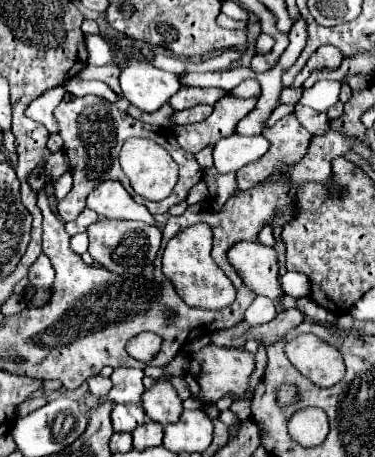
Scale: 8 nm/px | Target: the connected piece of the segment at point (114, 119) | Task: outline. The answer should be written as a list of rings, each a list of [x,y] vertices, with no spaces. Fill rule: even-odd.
[[[70,97],[70,99],[62,99],[62,103],[54,109],[54,117],[60,125],[60,135],[64,139],[64,153],[68,155],[70,159],[70,171],[74,175],[74,187],[72,191],[58,203],[58,213],[64,221],[74,221],[82,209],[86,207],[86,197],[88,193],[102,181],[106,179],[116,179],[124,185],[124,189],[142,205],[146,205],[146,209],[152,213],[152,215],[158,215],[158,213],[168,213],[170,207],[186,201],[188,197],[188,191],[202,179],[202,169],[200,165],[196,163],[194,155],[184,151],[176,141],[174,141],[174,131],[172,129],[164,129],[164,127],[156,127],[156,125],[146,125],[134,117],[130,117],[128,113],[120,111],[114,103],[108,103],[100,97]],[[126,137],[146,137],[146,139],[154,139],[156,143],[160,143],[164,149],[168,149],[168,153],[172,155],[172,159],[178,163],[180,167],[180,179],[172,191],[170,197],[162,199],[162,201],[148,201],[148,199],[142,199],[140,195],[134,193],[134,189],[130,187],[130,181],[128,177],[122,173],[120,169],[120,163],[118,163],[118,151],[124,143]]]

